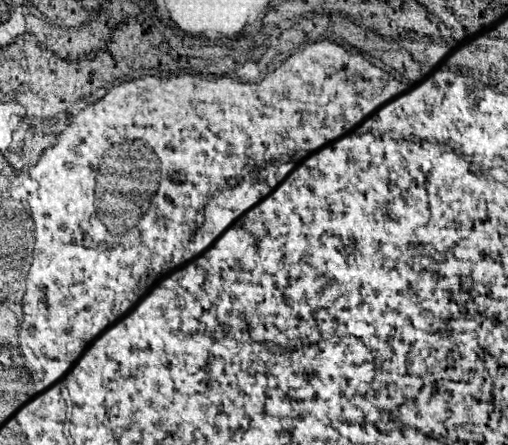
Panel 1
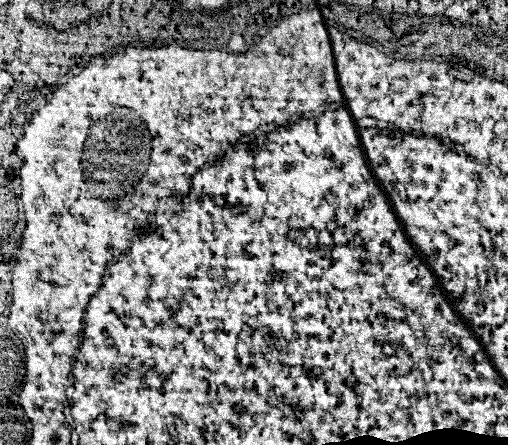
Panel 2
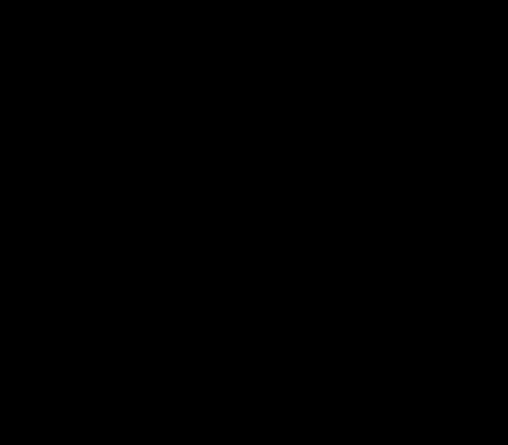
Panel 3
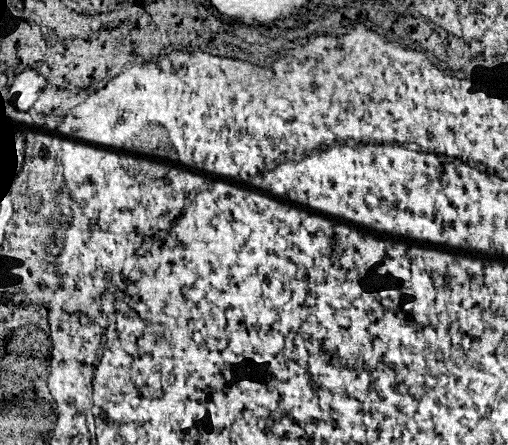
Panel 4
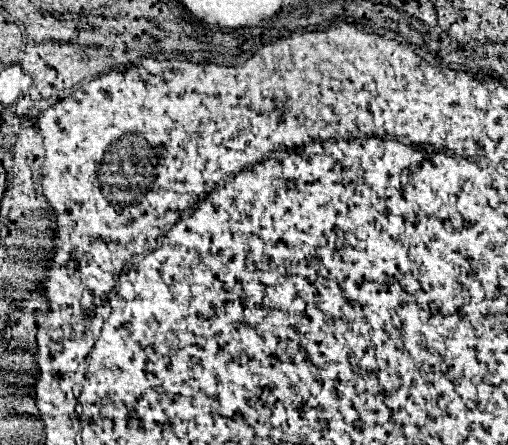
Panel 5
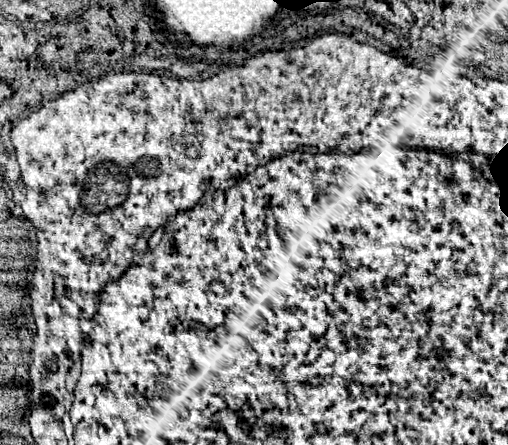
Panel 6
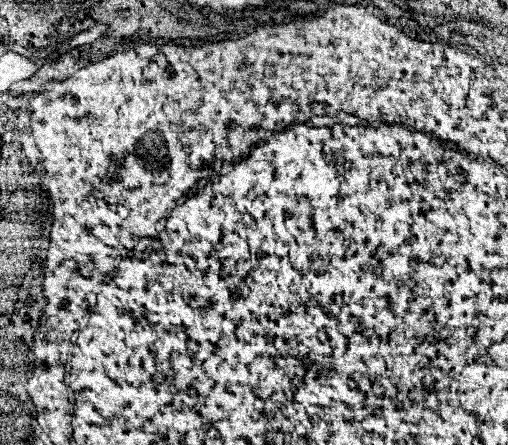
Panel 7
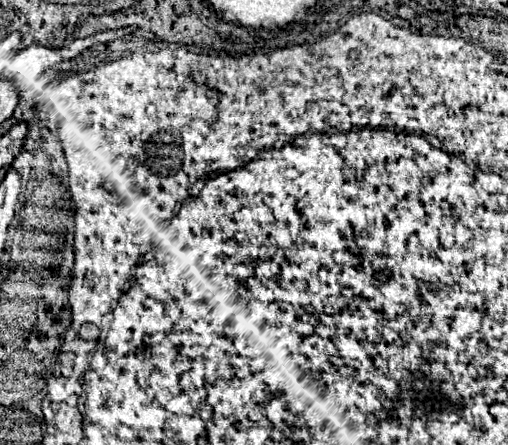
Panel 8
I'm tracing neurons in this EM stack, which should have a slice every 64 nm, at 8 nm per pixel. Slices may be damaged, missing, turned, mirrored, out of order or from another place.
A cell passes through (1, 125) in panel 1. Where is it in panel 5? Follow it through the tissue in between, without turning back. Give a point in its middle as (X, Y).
(11, 82)

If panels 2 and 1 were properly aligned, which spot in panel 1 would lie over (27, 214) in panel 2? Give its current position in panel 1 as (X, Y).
(40, 238)

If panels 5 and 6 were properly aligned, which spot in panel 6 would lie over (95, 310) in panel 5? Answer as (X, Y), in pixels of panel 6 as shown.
(77, 329)

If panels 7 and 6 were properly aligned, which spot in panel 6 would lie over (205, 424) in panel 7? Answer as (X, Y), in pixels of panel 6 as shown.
(204, 437)

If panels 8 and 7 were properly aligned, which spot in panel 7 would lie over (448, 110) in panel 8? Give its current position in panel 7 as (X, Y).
(435, 105)

